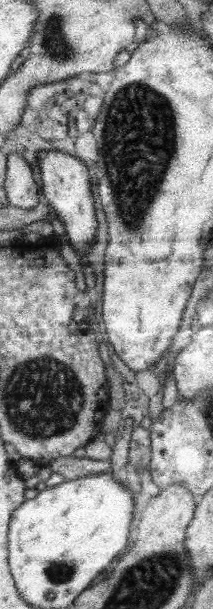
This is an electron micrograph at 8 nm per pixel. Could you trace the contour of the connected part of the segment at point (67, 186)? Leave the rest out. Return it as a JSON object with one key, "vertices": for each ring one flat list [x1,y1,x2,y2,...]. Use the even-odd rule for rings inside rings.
{"vertices":[[49,150,40,158,40,168,43,172,44,188,42,189,46,199,50,201,55,215,66,226,66,233,70,244,74,249,87,252,97,241,99,220,97,220,97,208,93,198,93,186,91,186,91,172,89,166,69,152,61,150]]}

